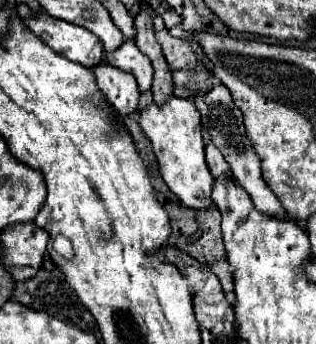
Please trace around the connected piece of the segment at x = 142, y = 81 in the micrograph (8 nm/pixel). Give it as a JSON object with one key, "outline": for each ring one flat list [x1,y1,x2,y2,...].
{"outline":[[124,42,116,52,106,54,106,62,134,74,138,88,142,94,146,94,150,90,152,84,152,64,148,60,148,56,144,56,134,42]]}

